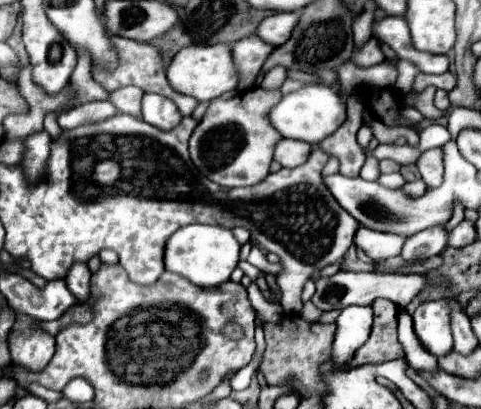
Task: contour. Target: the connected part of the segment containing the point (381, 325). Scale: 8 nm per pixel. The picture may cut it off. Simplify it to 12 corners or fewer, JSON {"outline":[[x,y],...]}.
{"outline":[[376,299],[368,341],[338,365],[382,363],[404,357],[396,337],[398,307]]}

